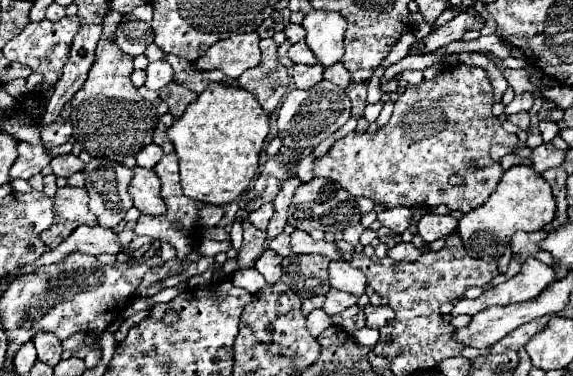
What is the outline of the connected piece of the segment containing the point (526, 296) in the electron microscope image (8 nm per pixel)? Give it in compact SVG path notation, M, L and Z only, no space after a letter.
M529 258L523 262L521 272L513 276L511 280L487 288L479 298L475 300L459 300L455 308L451 310L451 316L469 314L475 316L477 312L489 308L489 306L507 306L507 304L519 304L525 300L533 300L543 288L547 288L555 280L555 270L547 264L541 264L535 258Z

